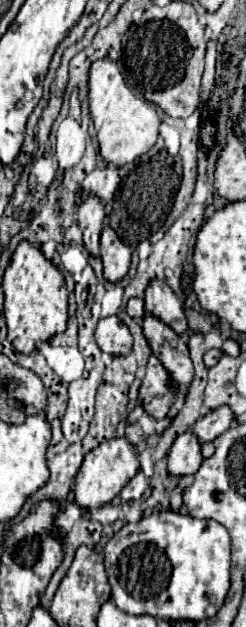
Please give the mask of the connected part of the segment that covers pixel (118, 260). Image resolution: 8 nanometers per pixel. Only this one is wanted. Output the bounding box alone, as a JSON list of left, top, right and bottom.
[100,225,130,281]

